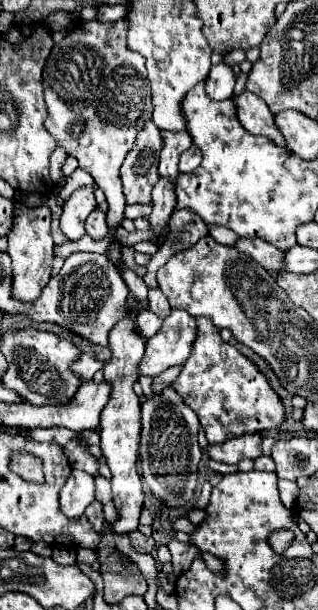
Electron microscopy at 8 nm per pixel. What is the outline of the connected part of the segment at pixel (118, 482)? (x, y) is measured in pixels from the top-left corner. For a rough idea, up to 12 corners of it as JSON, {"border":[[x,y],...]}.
{"border":[[131,313],[111,331],[111,385],[101,451],[111,469],[113,529],[139,527],[141,401],[133,391],[145,339]]}

